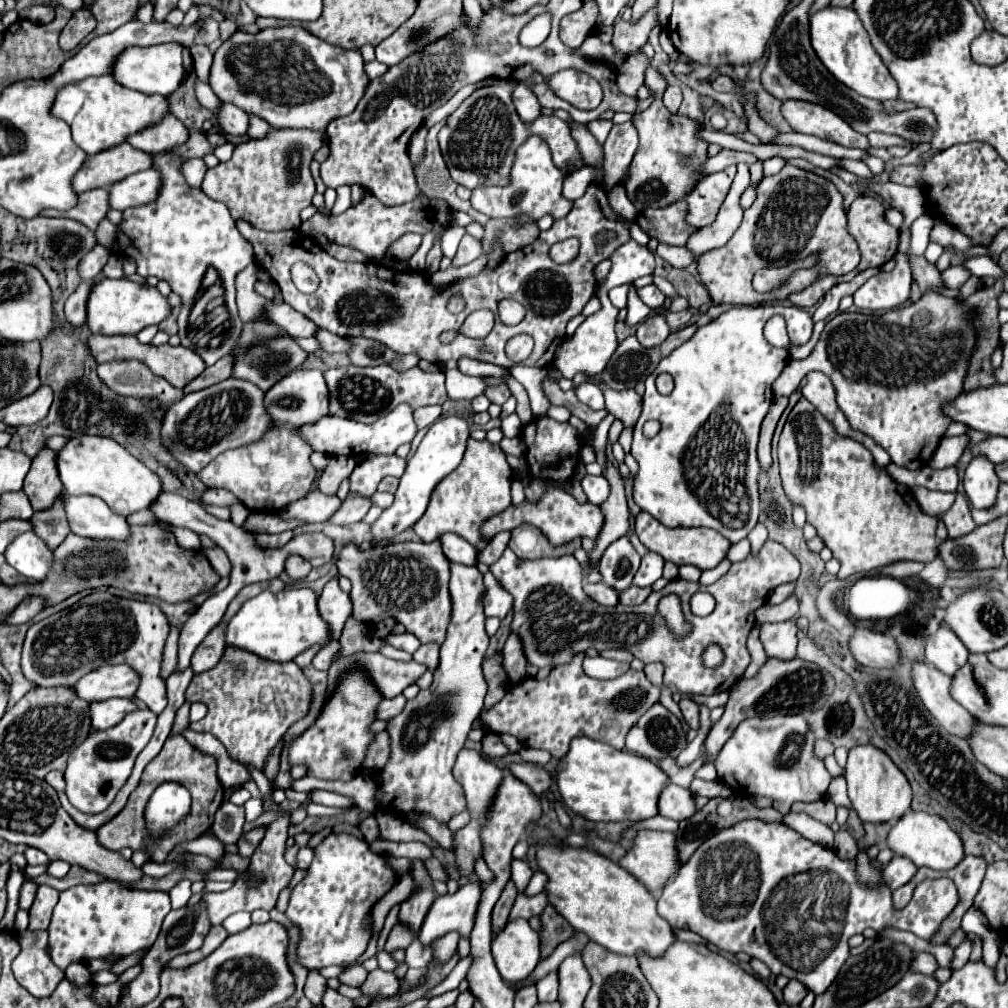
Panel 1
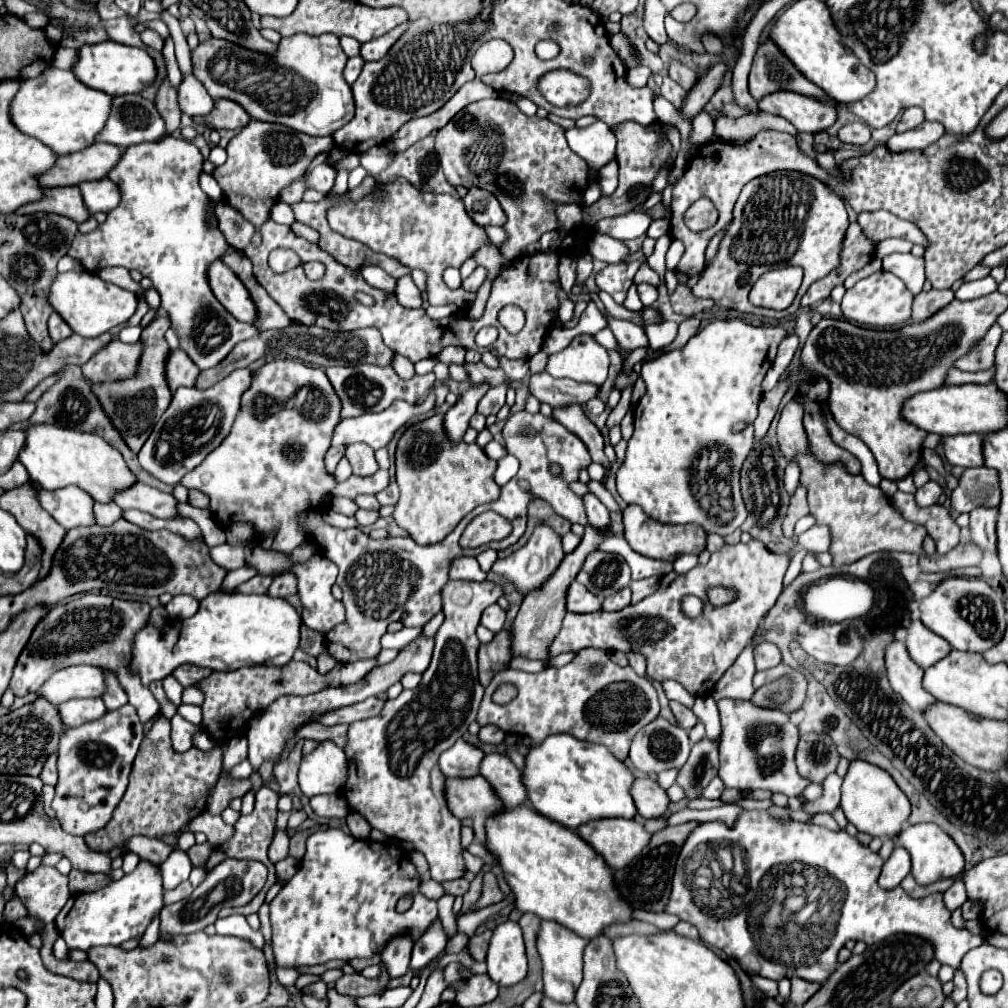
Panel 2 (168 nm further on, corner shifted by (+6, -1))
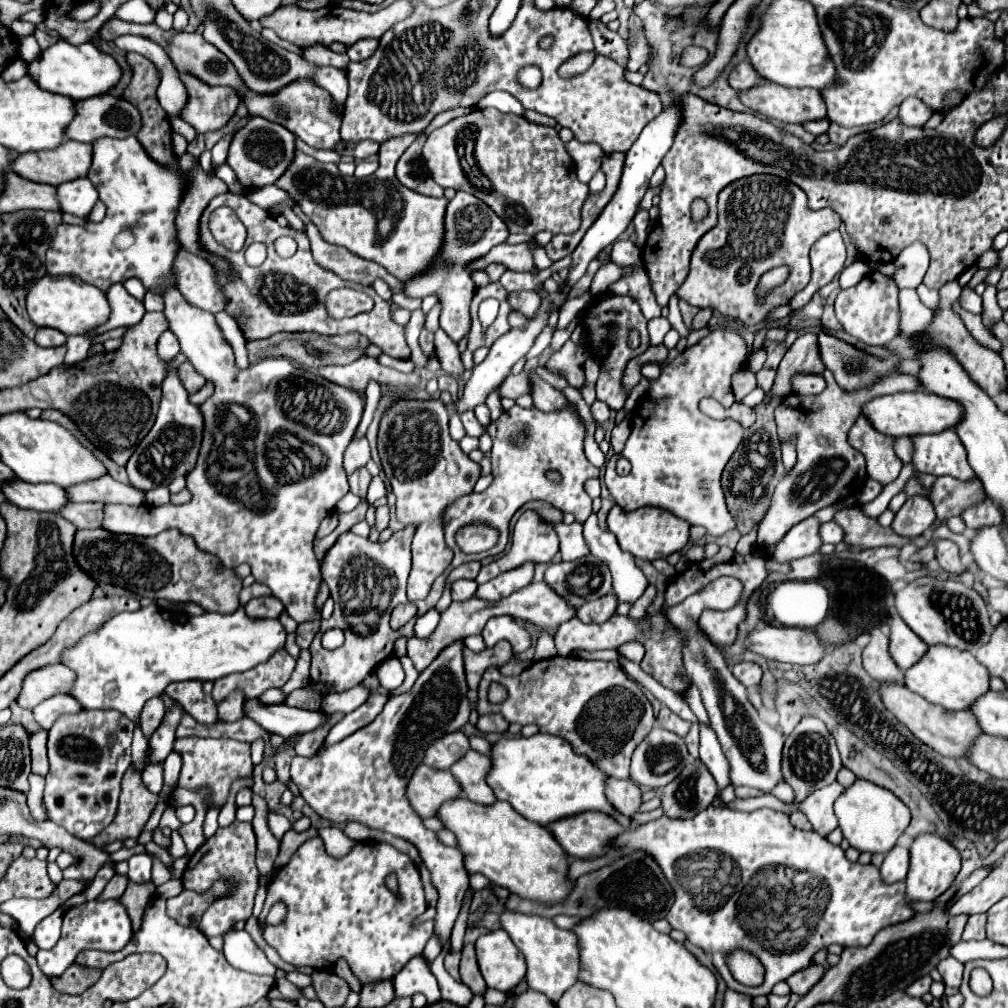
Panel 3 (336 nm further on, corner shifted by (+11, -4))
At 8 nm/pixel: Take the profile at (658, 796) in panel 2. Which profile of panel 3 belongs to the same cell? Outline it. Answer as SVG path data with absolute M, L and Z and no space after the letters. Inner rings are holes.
M612 777L606 779L606 799L622 815L632 817L638 811L640 803L642 803L640 795L642 795L642 791L630 779L626 779L626 781L612 779Z

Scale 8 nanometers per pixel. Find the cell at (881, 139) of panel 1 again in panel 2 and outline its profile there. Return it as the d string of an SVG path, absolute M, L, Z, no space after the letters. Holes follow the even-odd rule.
M861 122L845 124L839 130L839 140L845 144L867 144L871 140L871 128Z

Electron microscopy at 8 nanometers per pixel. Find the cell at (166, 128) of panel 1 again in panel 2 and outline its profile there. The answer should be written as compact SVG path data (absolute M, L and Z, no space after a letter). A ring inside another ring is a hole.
M125 94L113 98L113 116L109 116L97 140L129 148L141 142L157 142L165 138L165 134L165 120L155 104L141 94Z

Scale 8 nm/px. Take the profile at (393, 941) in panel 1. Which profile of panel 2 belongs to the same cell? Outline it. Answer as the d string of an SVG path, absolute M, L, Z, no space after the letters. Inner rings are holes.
M381 966L381 974L377 978L365 978L365 976L355 976L355 974L345 974L343 978L337 980L335 990L341 994L351 994L351 996L365 996L365 994L379 994L387 988L389 984L389 974Z

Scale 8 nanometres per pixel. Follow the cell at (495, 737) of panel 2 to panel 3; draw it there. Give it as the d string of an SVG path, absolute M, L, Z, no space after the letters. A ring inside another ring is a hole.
M480 715L476 727L484 733L504 733L508 729L508 721L502 715Z

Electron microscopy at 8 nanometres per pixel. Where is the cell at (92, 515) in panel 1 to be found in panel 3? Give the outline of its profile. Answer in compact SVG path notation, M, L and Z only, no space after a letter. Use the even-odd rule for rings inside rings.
M18 477L4 483L2 493L10 503L20 509L34 509L34 511L48 511L56 513L64 503L68 503L64 489L56 487L54 483L26 483Z

